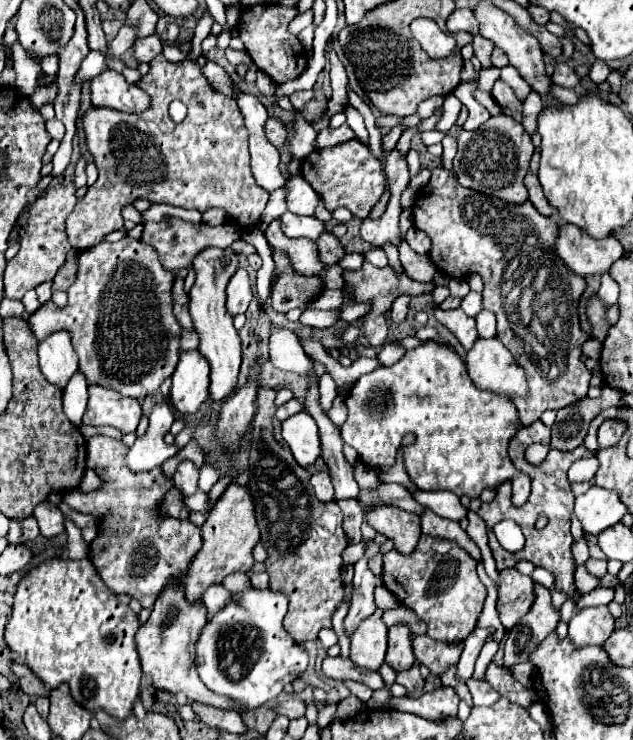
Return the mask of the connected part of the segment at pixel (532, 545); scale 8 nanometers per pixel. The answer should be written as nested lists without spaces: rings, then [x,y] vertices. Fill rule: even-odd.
[[[536,420],[534,424],[522,428],[522,430],[518,432],[518,436],[514,436],[514,440],[510,442],[510,458],[512,458],[514,466],[532,478],[532,494],[530,494],[528,504],[522,506],[522,508],[514,508],[512,502],[510,502],[510,490],[512,490],[512,486],[510,486],[510,482],[506,482],[506,484],[502,484],[502,486],[496,490],[498,494],[496,494],[496,498],[494,498],[492,502],[488,502],[488,504],[484,502],[484,504],[482,504],[482,508],[478,510],[478,514],[480,514],[480,518],[482,518],[482,520],[486,522],[486,526],[488,526],[488,540],[490,540],[488,546],[490,546],[490,550],[492,550],[492,556],[494,556],[494,560],[496,560],[496,568],[498,568],[498,570],[514,568],[518,560],[530,560],[532,564],[542,566],[542,568],[554,572],[554,574],[556,574],[556,588],[560,588],[560,590],[564,590],[568,596],[572,596],[572,594],[574,594],[574,576],[572,576],[572,574],[574,574],[574,560],[572,560],[572,552],[570,552],[570,546],[572,546],[570,512],[572,512],[572,508],[574,508],[574,506],[572,506],[572,504],[574,504],[574,494],[572,494],[572,490],[570,490],[570,482],[568,482],[568,478],[566,478],[566,472],[568,472],[568,468],[572,466],[572,462],[576,462],[576,460],[580,460],[580,458],[590,458],[592,452],[588,452],[584,446],[578,446],[576,450],[570,450],[570,452],[560,452],[560,450],[552,448],[542,464],[532,466],[532,464],[528,464],[528,460],[524,458],[526,448],[528,448],[530,444],[534,444],[534,442],[546,444],[546,430],[550,430],[550,428],[544,426],[540,420]],[[540,514],[546,514],[546,516],[550,518],[550,524],[548,524],[544,530],[536,530],[536,528],[534,528],[536,518],[538,518]],[[506,518],[514,520],[514,522],[522,528],[522,532],[524,532],[524,536],[526,536],[526,546],[524,546],[524,550],[520,550],[520,552],[516,552],[516,554],[504,550],[504,548],[498,544],[498,540],[496,540],[496,536],[494,536],[494,532],[492,532],[492,526],[498,524],[500,520],[506,520]]]

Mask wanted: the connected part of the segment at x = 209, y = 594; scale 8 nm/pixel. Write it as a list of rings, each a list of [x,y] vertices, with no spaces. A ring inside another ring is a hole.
[[[212,584],[202,596],[202,602],[208,608],[208,618],[214,616],[214,612],[218,612],[218,608],[222,608],[222,604],[226,604],[226,600],[230,600],[230,592],[222,584]]]

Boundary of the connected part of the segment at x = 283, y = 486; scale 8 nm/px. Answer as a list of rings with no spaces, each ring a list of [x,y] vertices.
[[[270,388],[258,390],[258,398],[256,398],[258,412],[254,416],[254,440],[252,440],[250,460],[248,460],[250,480],[248,480],[246,488],[250,490],[250,494],[254,498],[256,520],[258,520],[258,528],[260,528],[260,542],[268,550],[268,560],[264,564],[266,564],[266,572],[270,574],[270,588],[282,590],[290,596],[290,608],[288,608],[288,614],[284,618],[284,628],[298,644],[304,644],[308,640],[316,640],[318,632],[322,628],[332,626],[330,618],[332,618],[336,606],[344,598],[344,586],[340,580],[340,568],[342,568],[342,556],[340,554],[348,546],[348,542],[346,542],[346,534],[344,534],[340,524],[328,540],[322,540],[316,534],[316,520],[324,512],[324,504],[320,500],[314,500],[314,490],[310,488],[310,472],[306,468],[302,468],[294,460],[292,452],[288,448],[282,448],[272,436],[272,422],[270,420],[276,412],[274,398],[276,398],[274,390],[270,390]]]

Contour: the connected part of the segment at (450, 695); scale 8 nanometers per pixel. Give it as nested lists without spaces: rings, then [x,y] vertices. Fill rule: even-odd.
[[[440,688],[440,690],[428,692],[420,698],[408,698],[408,696],[392,698],[390,706],[396,710],[412,712],[426,720],[444,720],[444,718],[456,716],[458,702],[460,700],[458,700],[454,688]]]

